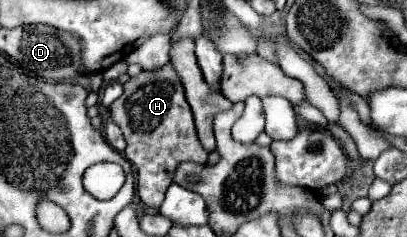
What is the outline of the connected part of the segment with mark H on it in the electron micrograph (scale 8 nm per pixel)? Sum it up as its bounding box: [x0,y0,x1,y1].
[108,63,208,209]

